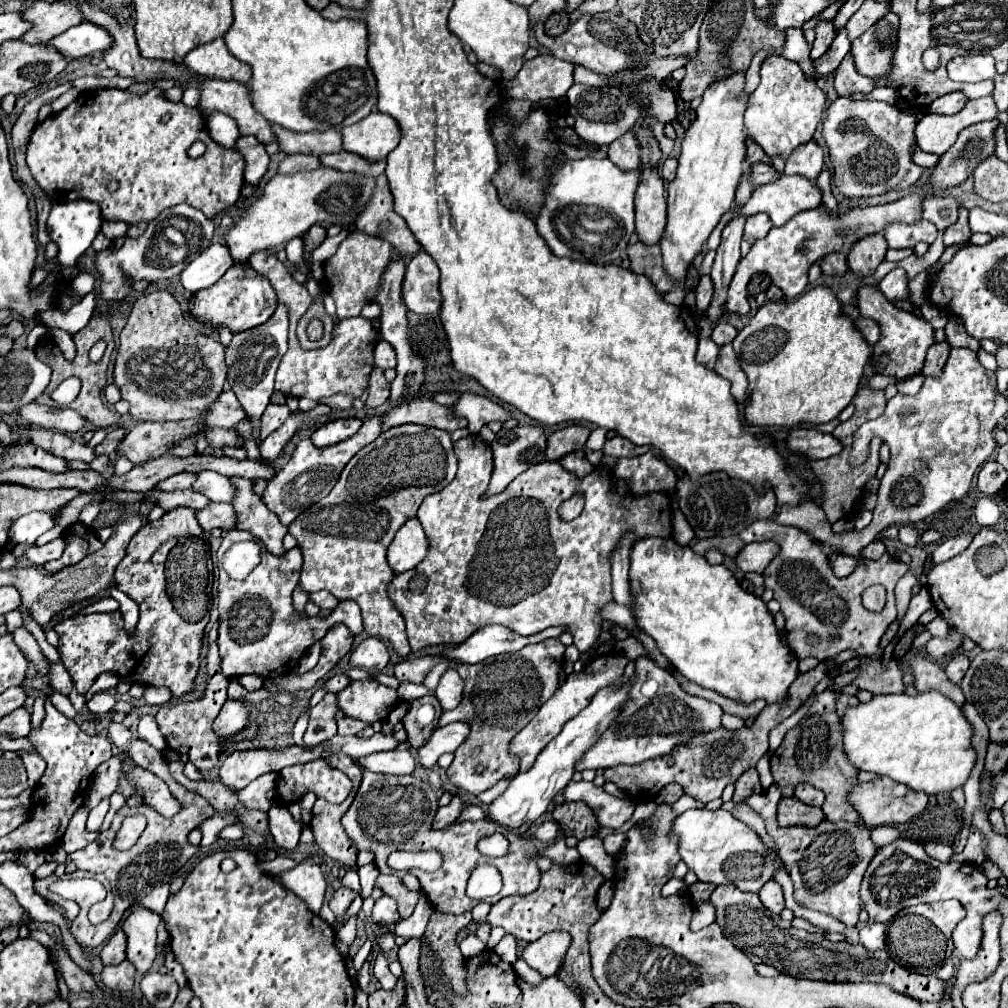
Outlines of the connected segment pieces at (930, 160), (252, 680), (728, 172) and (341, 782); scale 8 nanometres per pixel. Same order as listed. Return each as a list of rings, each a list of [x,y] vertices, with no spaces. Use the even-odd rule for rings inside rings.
[[[916,147],[916,151],[914,151],[914,163],[918,163],[920,167],[934,167],[936,163],[938,163],[938,155],[932,155],[932,153],[924,153],[924,151],[920,151],[918,147]]]
[[[240,675],[238,683],[248,691],[256,691],[256,689],[264,687],[264,679],[260,679],[258,675]]]
[[[744,71],[710,83],[696,109],[694,123],[684,133],[678,173],[668,185],[668,223],[660,241],[664,269],[674,279],[686,277],[686,269],[702,249],[702,243],[718,225],[720,217],[732,209],[734,191],[746,167],[744,107],[748,107],[748,93],[744,93],[744,85]]]
[[[326,759],[284,767],[276,781],[276,797],[284,805],[300,801],[308,791],[314,791],[318,799],[328,803],[342,803],[350,789],[352,781],[342,771],[330,767]]]

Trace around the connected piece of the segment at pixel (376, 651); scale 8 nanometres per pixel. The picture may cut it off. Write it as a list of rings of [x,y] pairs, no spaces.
[[[376,637],[364,639],[350,653],[350,665],[352,667],[362,667],[362,669],[372,671],[372,673],[380,673],[388,665],[388,659],[390,659],[390,653],[388,653],[386,645]]]

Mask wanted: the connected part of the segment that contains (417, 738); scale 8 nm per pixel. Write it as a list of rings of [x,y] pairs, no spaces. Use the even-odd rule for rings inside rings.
[[[422,697],[422,699],[412,701],[410,711],[408,711],[406,717],[402,719],[402,723],[404,723],[404,727],[406,727],[406,733],[408,733],[408,743],[410,743],[410,747],[420,749],[420,747],[430,739],[430,733],[436,729],[440,715],[442,715],[442,707],[440,707],[440,703],[438,703],[434,697]],[[424,703],[430,703],[430,705],[436,709],[436,719],[434,719],[430,725],[420,725],[420,723],[416,721],[416,711],[418,711],[418,707],[424,705]]]

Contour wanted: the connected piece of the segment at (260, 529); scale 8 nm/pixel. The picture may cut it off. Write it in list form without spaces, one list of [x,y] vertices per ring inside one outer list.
[[[232,477],[232,481],[236,483],[238,489],[238,495],[234,497],[234,505],[240,513],[240,521],[236,529],[252,531],[272,555],[284,555],[282,539],[288,533],[288,529],[260,499],[256,499],[248,479]]]

